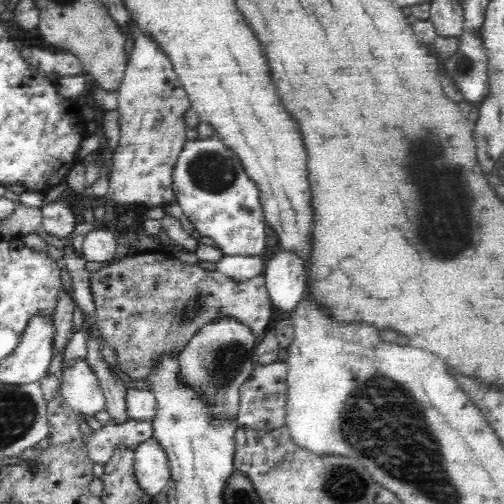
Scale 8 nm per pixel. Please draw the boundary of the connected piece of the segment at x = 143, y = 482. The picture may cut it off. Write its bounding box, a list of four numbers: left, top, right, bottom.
[133,438,171,497]

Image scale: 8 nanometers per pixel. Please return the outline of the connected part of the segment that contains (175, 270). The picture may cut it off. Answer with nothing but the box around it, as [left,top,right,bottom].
[89,247,274,381]

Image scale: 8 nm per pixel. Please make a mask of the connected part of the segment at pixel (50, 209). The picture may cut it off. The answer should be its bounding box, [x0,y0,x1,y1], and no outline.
[40,200,74,238]

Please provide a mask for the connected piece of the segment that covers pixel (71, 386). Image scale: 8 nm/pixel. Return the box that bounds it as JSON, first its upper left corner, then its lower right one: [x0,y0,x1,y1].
[59,360,105,416]

